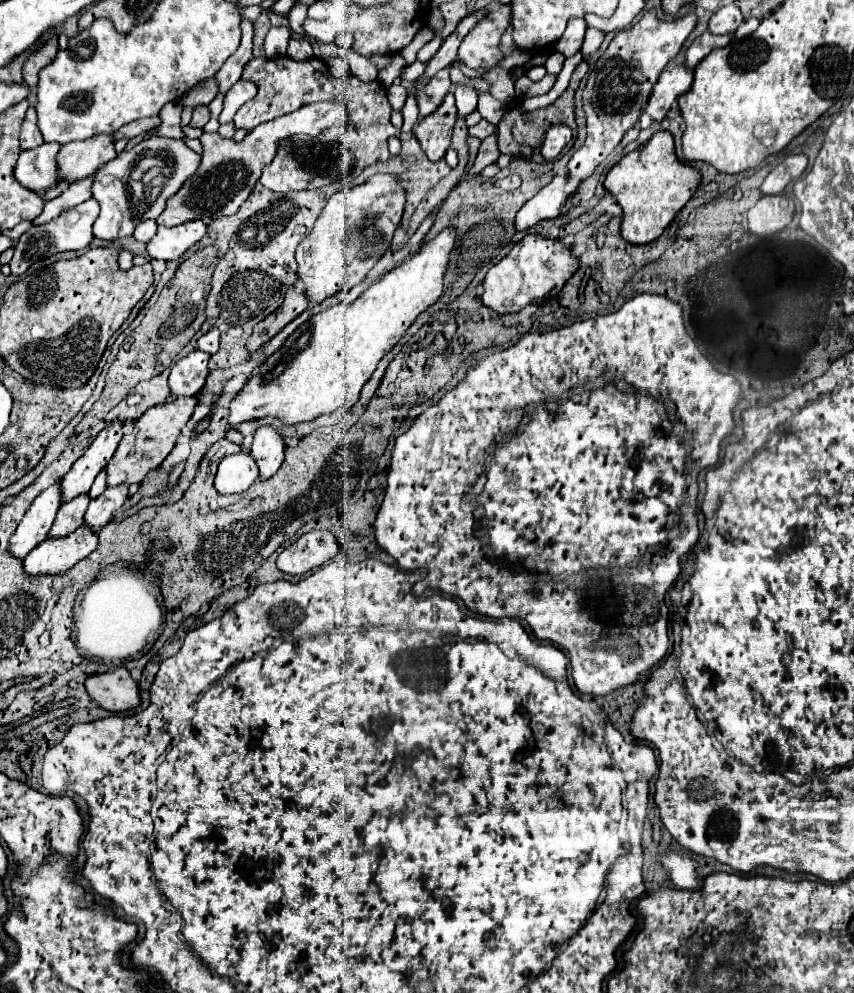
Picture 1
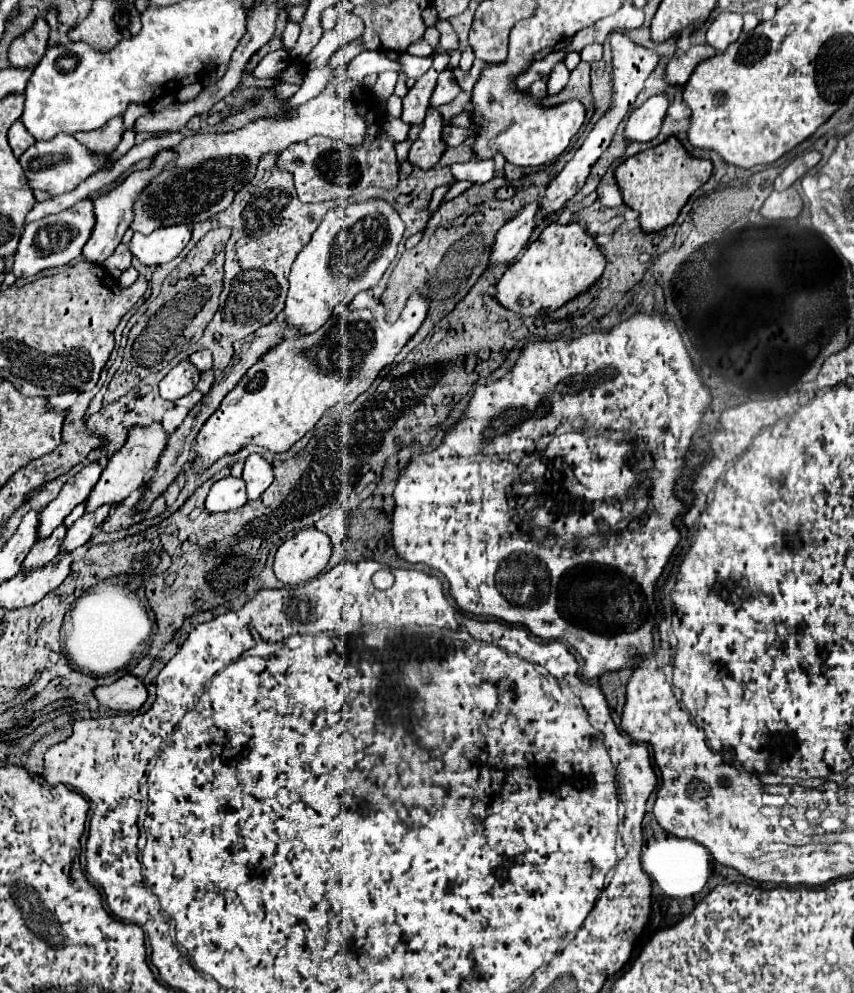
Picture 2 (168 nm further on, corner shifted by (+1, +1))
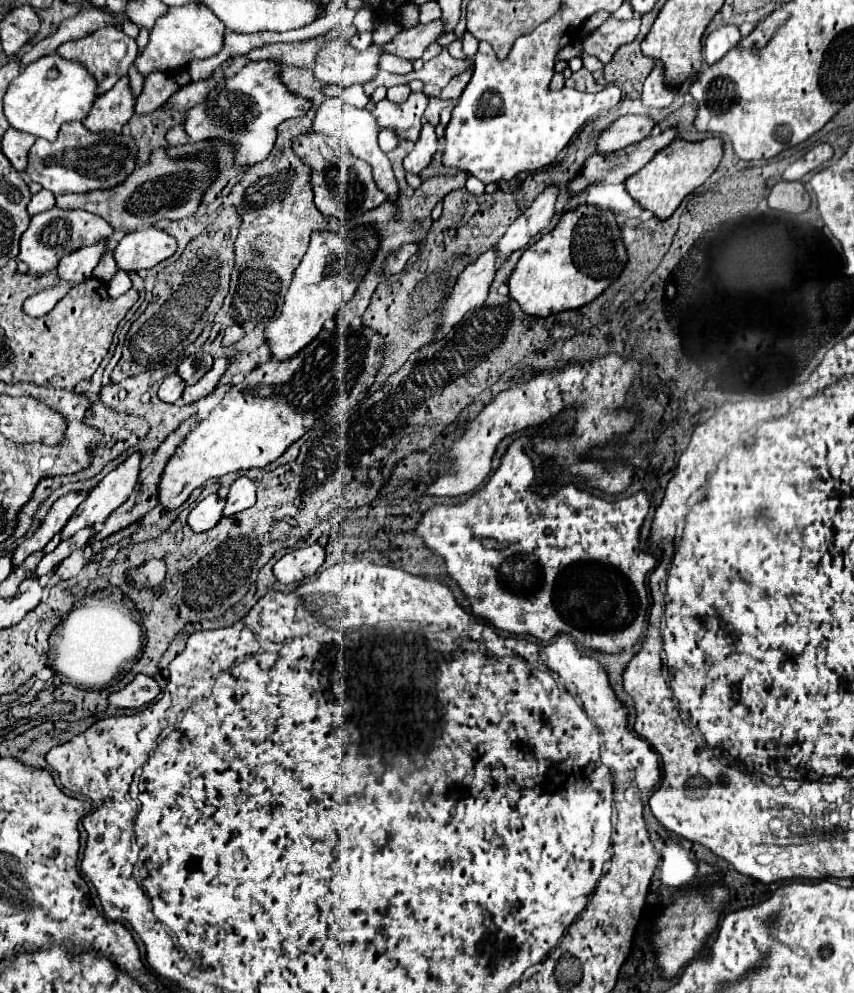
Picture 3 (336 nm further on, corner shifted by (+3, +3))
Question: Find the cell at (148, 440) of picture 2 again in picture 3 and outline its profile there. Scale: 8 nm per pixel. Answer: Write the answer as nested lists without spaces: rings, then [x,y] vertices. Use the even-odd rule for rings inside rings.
[[[131,455],[117,469],[105,475],[103,481],[85,497],[85,501],[61,529],[61,541],[73,537],[79,529],[103,523],[121,503],[125,503],[137,483],[139,463],[141,455]]]

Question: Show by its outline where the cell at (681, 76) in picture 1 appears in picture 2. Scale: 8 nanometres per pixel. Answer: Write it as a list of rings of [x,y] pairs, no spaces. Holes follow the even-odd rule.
[[[665,93],[653,95],[641,107],[637,107],[625,125],[625,139],[629,141],[651,141],[659,135],[663,117],[669,107],[669,97]]]

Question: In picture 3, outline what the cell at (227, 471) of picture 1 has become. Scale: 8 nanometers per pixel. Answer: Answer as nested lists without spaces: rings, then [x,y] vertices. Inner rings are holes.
[[[213,493],[213,495],[205,497],[201,503],[197,503],[197,505],[191,509],[191,513],[189,513],[189,517],[187,517],[187,525],[189,525],[191,531],[195,531],[195,533],[209,531],[209,529],[213,529],[213,527],[219,523],[219,519],[221,519],[221,515],[223,515],[223,507],[225,507],[225,501],[219,499],[219,497]]]

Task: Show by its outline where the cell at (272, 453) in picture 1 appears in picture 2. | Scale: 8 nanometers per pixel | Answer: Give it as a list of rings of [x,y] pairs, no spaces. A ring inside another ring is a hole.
[[[251,453],[245,461],[243,479],[247,483],[247,499],[257,499],[273,483],[273,465],[259,453]]]

